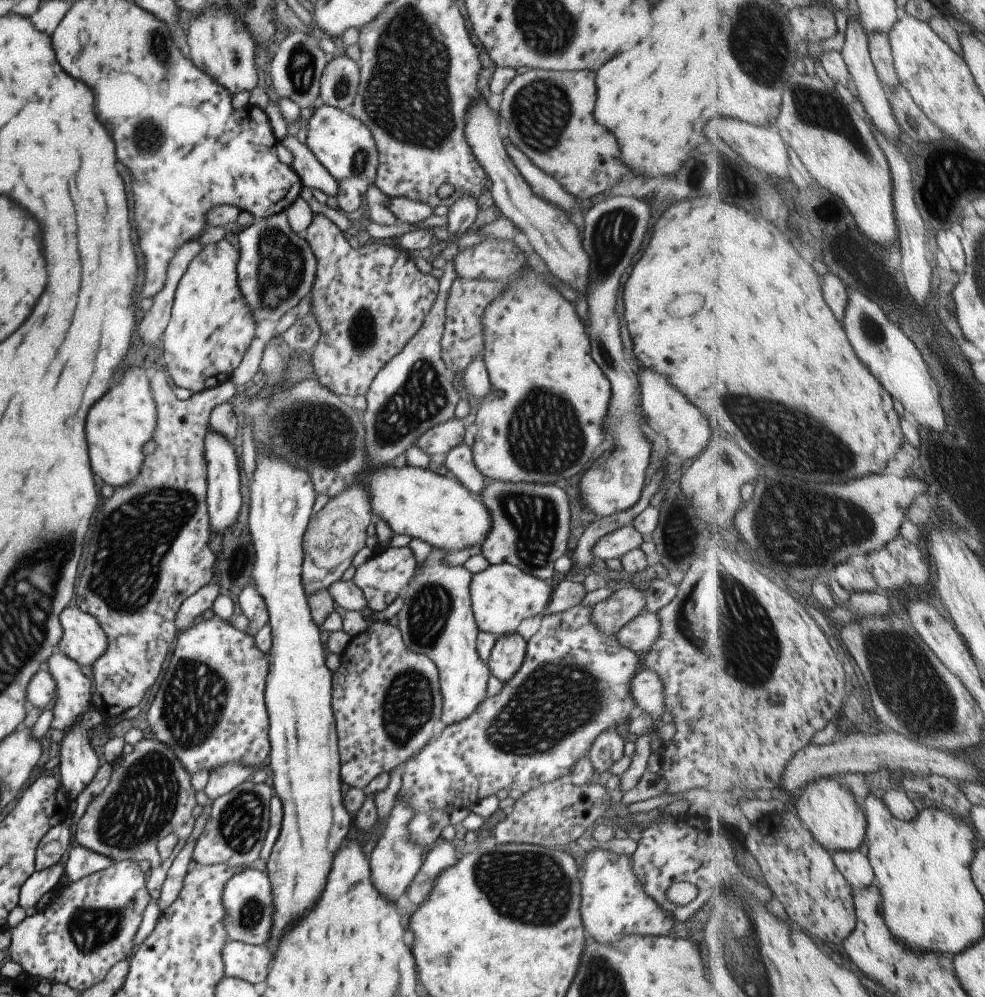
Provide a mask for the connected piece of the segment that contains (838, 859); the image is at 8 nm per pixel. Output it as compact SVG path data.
M856 851L834 852L836 865L846 876L852 888L870 888L876 884L876 874L869 856Z

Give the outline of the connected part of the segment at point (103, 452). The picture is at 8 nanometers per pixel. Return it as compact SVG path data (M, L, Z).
M130 368L120 382L92 406L86 420L92 470L110 486L118 489L139 478L145 459L144 446L154 439L157 407L151 392L150 376L142 368Z

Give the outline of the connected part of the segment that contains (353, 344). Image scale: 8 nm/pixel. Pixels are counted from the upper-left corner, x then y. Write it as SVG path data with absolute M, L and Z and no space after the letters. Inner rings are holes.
M315 214L305 240L319 263L311 289L314 295L310 298L314 304L310 313L316 316L321 327L321 338L311 358L318 382L338 396L365 397L380 370L400 354L423 327L438 297L440 282L419 270L408 254L388 246L383 240L352 249L340 228L322 214Z

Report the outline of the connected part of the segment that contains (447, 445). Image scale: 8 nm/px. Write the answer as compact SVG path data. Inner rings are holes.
M454 417L428 430L418 440L419 445L414 446L422 448L429 457L446 454L464 443L463 439L468 429L470 428L464 426L464 420Z

